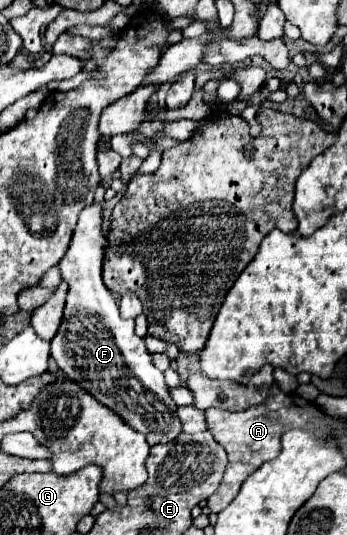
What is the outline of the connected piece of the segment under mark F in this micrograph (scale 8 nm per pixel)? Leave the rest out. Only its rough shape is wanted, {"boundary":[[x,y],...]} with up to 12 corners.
{"boundary":[[101,204],[59,262],[51,356],[149,444],[181,432],[135,320],[101,280]]}

